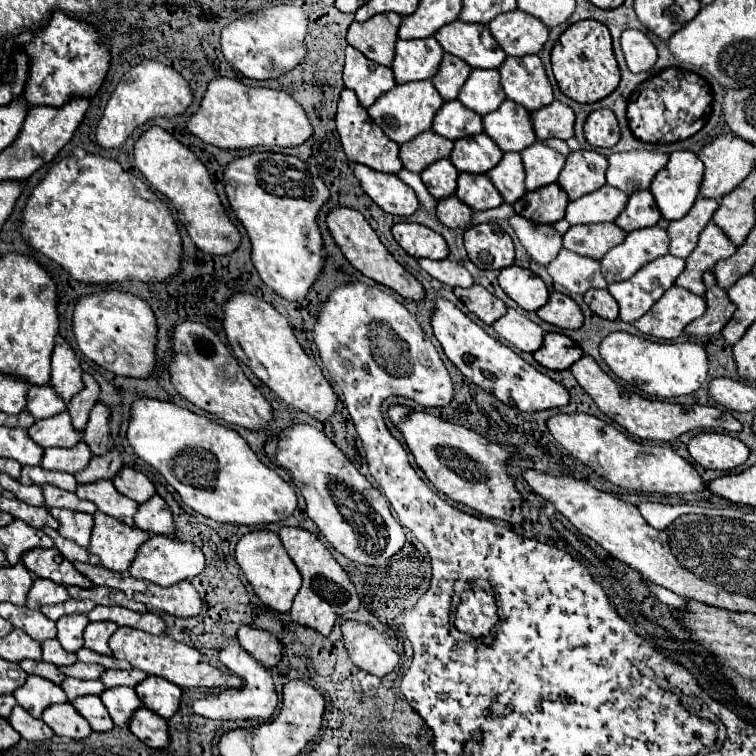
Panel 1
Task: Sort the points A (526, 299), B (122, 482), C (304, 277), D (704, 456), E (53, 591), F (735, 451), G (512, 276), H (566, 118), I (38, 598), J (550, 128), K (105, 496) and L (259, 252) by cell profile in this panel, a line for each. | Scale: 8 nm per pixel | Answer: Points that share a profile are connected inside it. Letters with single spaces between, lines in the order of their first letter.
A G
B
C L
D F
E I
H J
K

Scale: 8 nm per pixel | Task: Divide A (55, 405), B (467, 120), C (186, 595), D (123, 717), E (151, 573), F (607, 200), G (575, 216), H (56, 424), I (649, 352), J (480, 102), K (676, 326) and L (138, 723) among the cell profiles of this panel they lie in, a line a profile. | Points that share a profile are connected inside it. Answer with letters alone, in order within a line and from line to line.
A
B
C
D
E
F G
H
I
J
K
L

